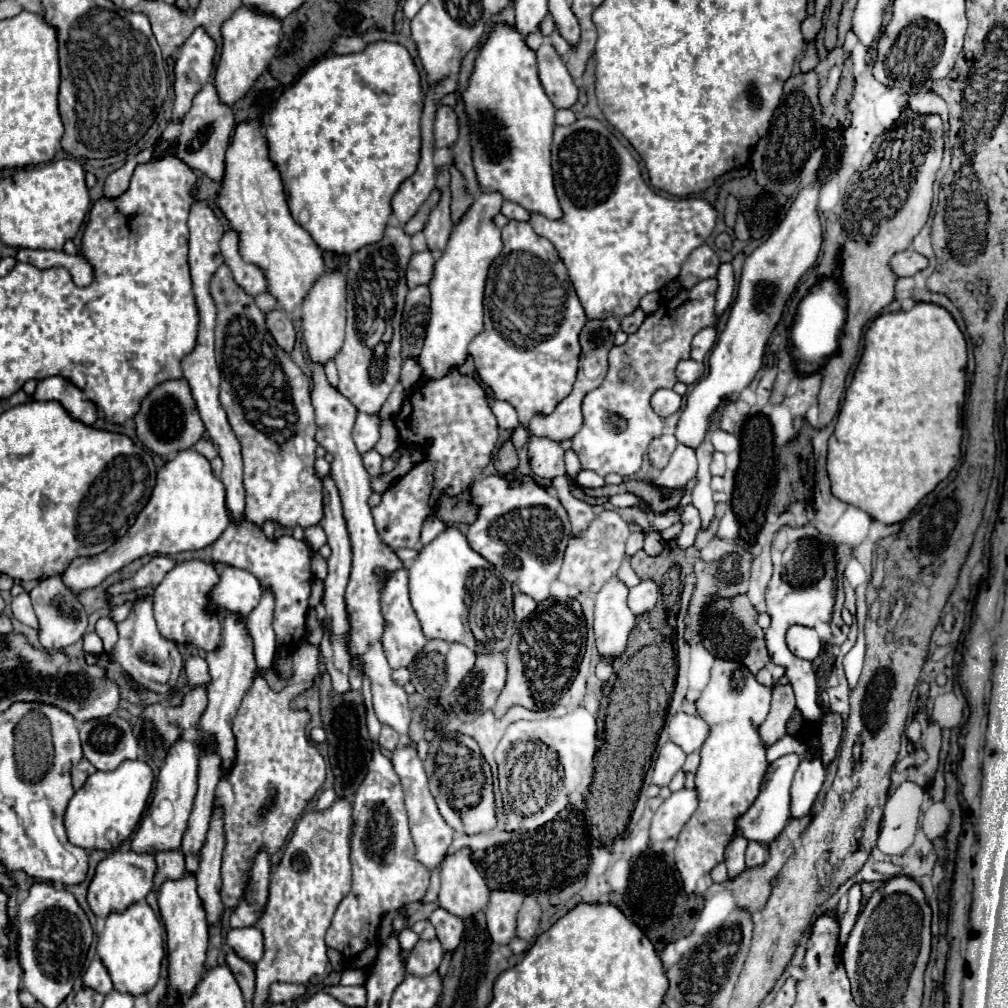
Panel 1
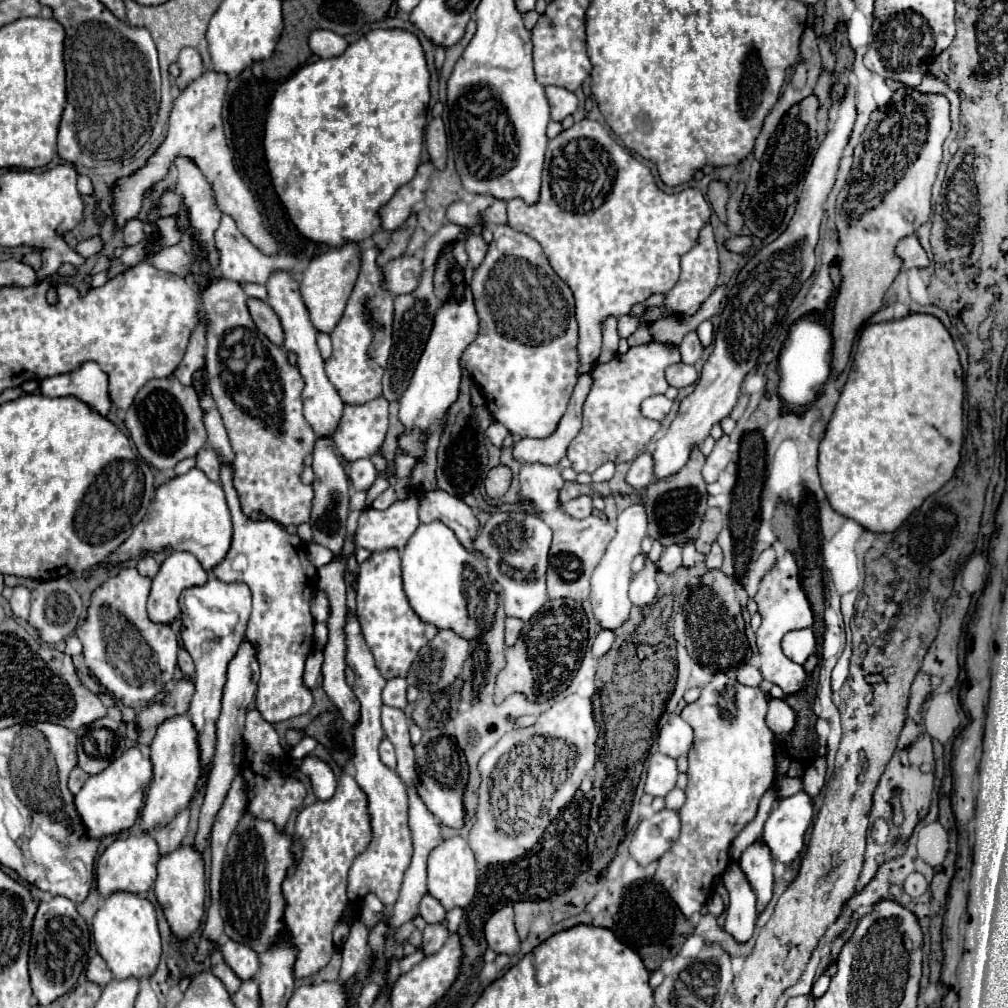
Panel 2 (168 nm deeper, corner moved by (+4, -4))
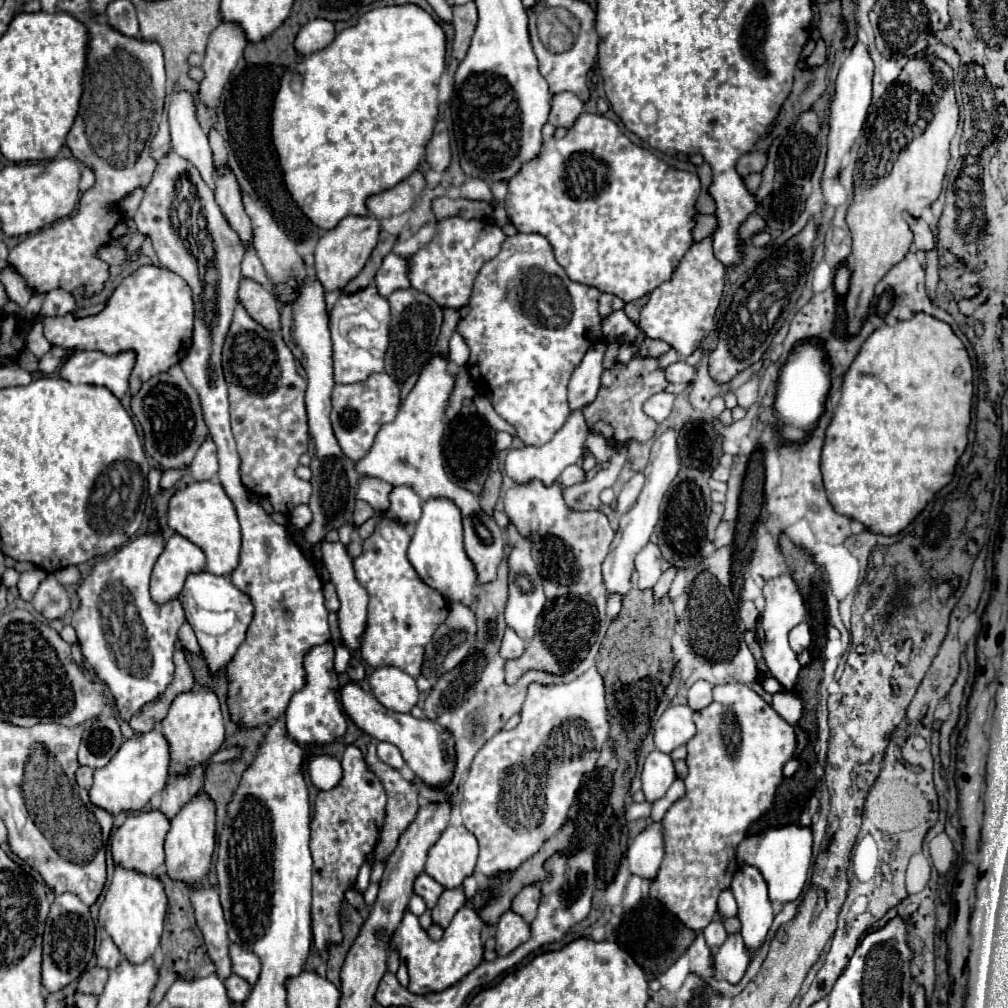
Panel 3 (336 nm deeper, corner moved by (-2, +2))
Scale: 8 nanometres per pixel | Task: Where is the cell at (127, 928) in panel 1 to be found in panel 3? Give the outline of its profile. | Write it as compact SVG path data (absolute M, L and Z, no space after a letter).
M116 867L112 885L108 887L106 897L100 905L98 921L100 921L102 929L114 939L114 943L122 951L122 955L126 959L130 959L130 963L144 963L146 959L152 957L152 953L160 945L164 917L166 917L164 885L154 877Z

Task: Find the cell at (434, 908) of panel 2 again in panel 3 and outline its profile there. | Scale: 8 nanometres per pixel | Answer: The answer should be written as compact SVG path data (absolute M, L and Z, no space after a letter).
M426 873L418 875L418 879L414 883L414 893L424 899L428 909L432 909L434 903L438 903L438 899L442 897L442 891L444 891L444 887L438 881L434 881L430 875L426 875Z

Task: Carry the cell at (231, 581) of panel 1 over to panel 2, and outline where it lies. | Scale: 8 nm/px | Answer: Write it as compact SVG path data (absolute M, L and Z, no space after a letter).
M210 577L202 587L184 589L180 597L180 609L182 609L180 611L180 619L182 619L180 637L182 637L184 649L192 655L194 665L196 665L196 679L194 679L196 693L192 697L188 715L192 717L192 723L196 725L196 731L198 731L202 765L212 763L214 759L216 721L220 715L226 669L244 639L244 629L246 629L250 607L252 607L250 601L252 601L252 595L248 593L246 585L228 585L216 577Z

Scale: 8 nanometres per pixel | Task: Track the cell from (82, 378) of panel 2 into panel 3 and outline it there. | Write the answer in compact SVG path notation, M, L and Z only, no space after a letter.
M80 351L68 357L60 369L60 377L68 383L102 385L118 399L128 391L128 377L134 367L134 353L126 351L116 357L108 357L102 351Z

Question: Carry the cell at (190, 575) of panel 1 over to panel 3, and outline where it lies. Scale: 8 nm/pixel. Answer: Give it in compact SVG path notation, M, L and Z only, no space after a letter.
M172 535L152 571L150 595L154 603L162 605L170 599L178 599L186 577L204 569L206 557L202 549L182 535Z

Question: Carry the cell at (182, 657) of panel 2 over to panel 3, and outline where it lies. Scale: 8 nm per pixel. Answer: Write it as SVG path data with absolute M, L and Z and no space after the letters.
M184 623L184 625L180 627L178 639L180 639L180 643L182 643L182 647L184 647L186 651L190 651L190 653L194 653L194 655L200 653L200 647L198 647L196 635L194 635L194 631L192 631L192 627L190 627L188 623Z

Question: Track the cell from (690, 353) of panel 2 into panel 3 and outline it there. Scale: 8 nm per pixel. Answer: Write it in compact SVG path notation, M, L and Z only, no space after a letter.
M712 235L694 243L682 257L678 269L668 283L656 287L648 303L640 311L640 327L646 337L664 339L682 357L688 357L714 329L714 313L722 297L726 267L716 259L712 247Z

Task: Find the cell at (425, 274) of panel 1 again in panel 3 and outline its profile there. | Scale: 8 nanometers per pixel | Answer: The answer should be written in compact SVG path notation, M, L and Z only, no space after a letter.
M390 253L382 267L378 269L374 283L378 287L378 293L382 297L392 295L398 289L408 289L410 287L410 279L408 279L408 259Z

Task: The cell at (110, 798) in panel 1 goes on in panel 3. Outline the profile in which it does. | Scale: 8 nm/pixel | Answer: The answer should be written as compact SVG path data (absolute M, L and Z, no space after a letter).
M158 729L126 739L118 753L110 759L110 763L94 771L90 801L112 815L118 815L122 811L142 811L150 803L152 795L166 787L168 763L170 763L168 743Z

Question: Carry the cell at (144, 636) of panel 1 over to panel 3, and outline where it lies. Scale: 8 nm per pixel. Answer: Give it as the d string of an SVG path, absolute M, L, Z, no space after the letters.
M146 533L130 539L114 555L100 561L78 587L80 607L72 617L78 645L88 665L110 687L124 721L160 697L174 677L172 657L178 629L186 621L184 611L180 601L156 605L148 593L150 575L162 551L162 535Z

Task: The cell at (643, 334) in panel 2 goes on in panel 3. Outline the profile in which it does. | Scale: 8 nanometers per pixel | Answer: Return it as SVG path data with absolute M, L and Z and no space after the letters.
M644 339L640 343L640 355L650 355L650 357L660 357L670 349L668 343L662 343L662 339Z

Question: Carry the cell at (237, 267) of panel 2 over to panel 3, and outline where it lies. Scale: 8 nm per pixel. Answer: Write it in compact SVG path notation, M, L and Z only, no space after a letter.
M216 173L216 193L214 195L216 195L216 203L222 211L222 215L226 217L230 227L238 233L242 247L248 251L250 241L252 241L252 225L250 225L250 217L246 215L246 211L242 207L240 185L238 185L236 177L232 173L228 173L228 175Z

